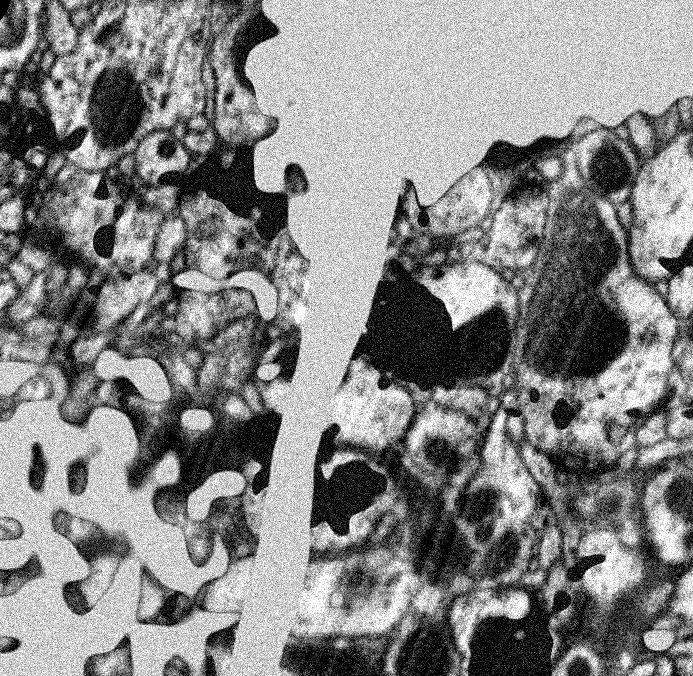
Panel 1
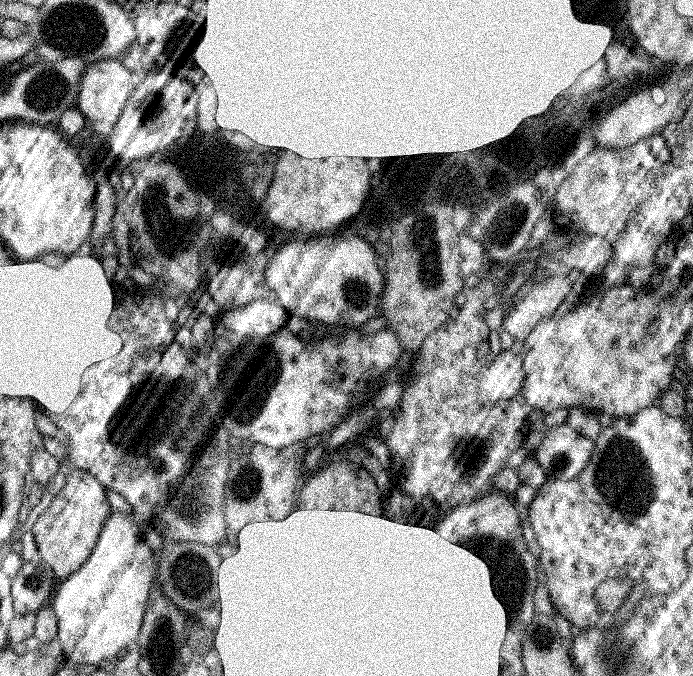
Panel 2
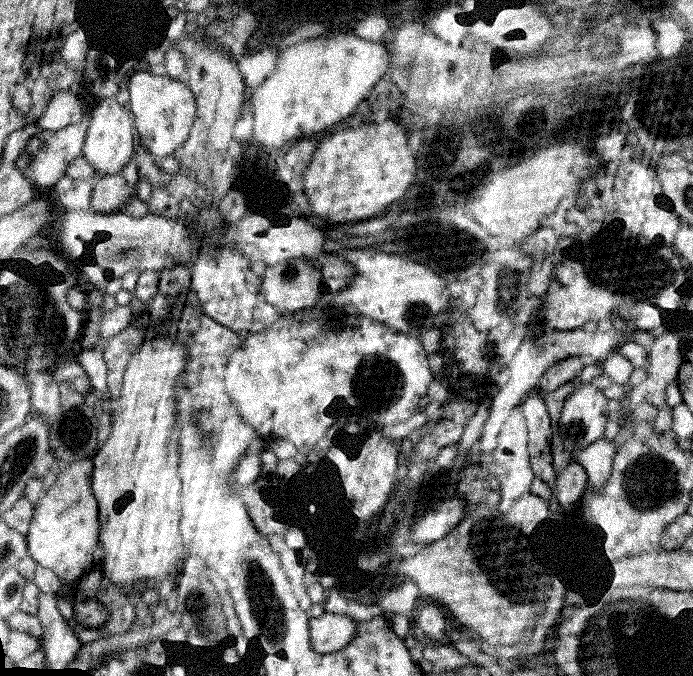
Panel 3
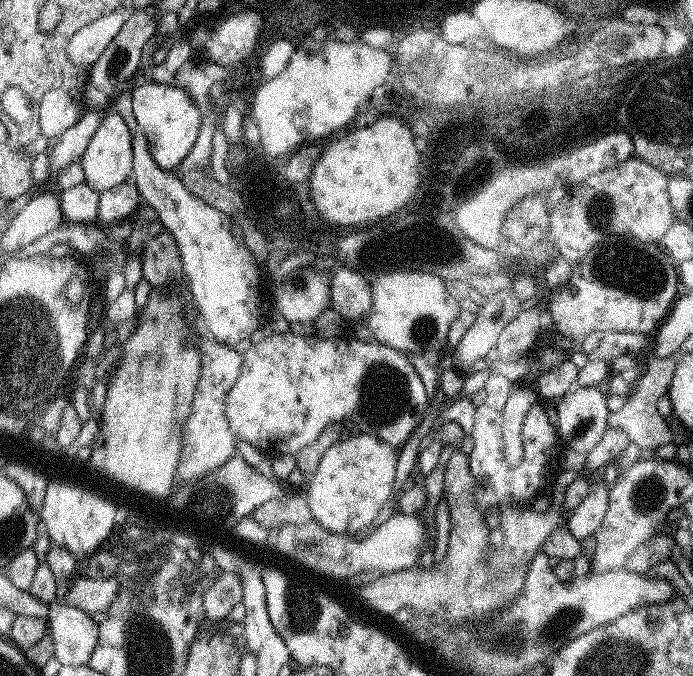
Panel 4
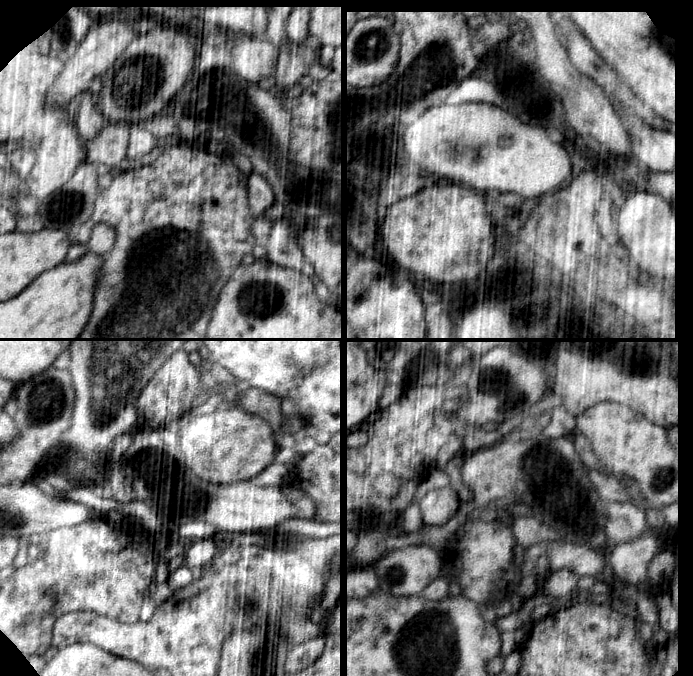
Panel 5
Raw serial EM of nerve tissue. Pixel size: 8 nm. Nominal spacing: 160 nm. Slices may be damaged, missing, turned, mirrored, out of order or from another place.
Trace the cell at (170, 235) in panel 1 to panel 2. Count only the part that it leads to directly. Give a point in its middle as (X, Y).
(502, 380)

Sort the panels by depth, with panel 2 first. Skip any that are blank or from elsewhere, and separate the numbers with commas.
2, 1, 5, 3, 4

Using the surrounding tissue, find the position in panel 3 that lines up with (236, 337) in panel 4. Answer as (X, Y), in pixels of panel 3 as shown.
(243, 324)

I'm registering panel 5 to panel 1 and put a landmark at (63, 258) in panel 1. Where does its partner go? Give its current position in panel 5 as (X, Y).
(529, 528)

